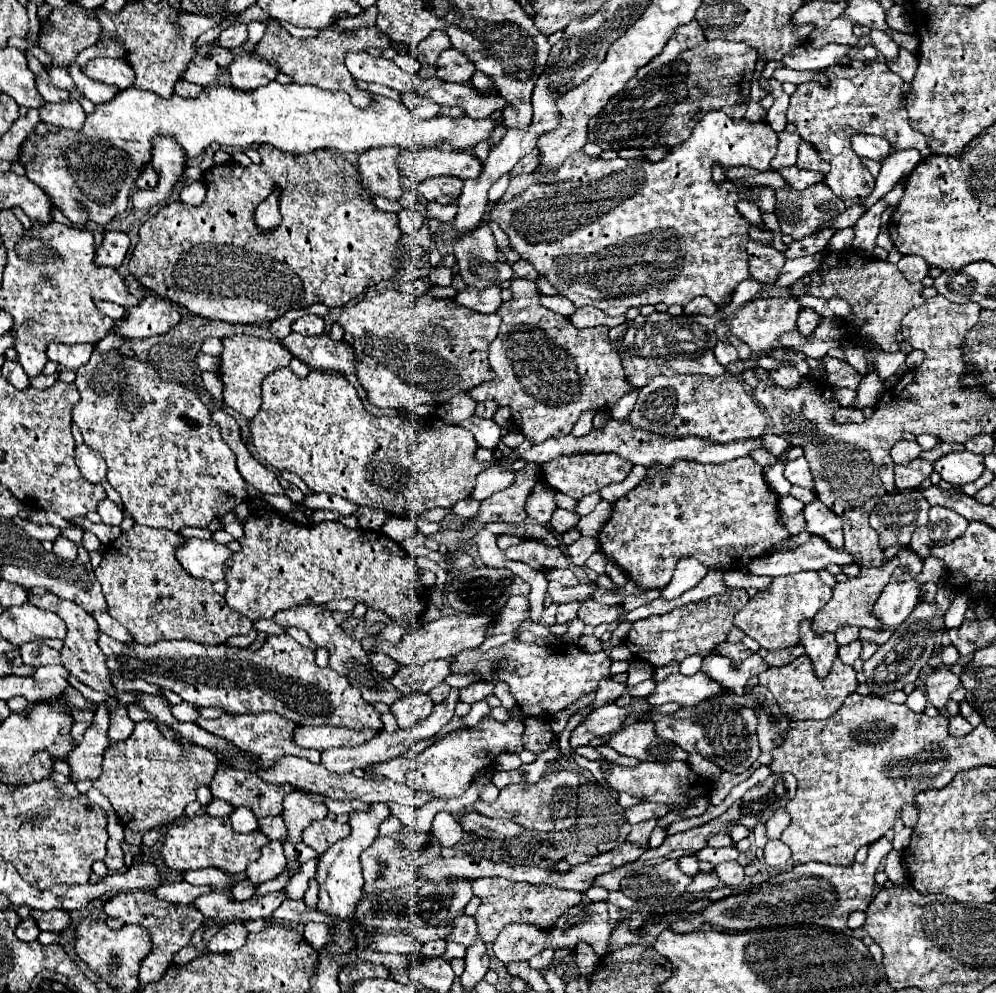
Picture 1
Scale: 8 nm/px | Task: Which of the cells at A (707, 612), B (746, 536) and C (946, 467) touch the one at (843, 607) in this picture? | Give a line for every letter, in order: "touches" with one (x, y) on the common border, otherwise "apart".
A: apart
B: apart
C: apart

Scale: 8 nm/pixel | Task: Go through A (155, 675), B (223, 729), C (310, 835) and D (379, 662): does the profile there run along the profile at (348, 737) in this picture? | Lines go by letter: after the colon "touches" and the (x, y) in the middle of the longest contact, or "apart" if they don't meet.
A: touches (338, 725)
B: touches (299, 745)
C: apart
D: apart

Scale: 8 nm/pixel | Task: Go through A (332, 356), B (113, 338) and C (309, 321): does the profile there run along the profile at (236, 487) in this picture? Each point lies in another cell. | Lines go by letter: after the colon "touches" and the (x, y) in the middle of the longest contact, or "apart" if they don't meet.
A: apart
B: touches (105, 352)
C: apart

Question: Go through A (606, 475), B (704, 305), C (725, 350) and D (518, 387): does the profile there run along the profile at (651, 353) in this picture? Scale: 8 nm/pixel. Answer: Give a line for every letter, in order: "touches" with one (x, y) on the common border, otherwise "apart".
A: apart
B: touches (700, 314)
C: touches (715, 357)
D: touches (611, 345)

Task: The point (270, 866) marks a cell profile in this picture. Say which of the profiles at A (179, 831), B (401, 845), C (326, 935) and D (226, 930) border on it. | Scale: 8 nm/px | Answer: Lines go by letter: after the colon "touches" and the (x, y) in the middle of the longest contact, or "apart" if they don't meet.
A: touches (258, 858)
B: apart
C: apart
D: apart

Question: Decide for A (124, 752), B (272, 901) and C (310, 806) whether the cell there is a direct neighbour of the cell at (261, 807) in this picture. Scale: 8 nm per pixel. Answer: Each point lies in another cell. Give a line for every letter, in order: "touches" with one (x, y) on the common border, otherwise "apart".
A: touches (213, 775)
B: apart
C: touches (283, 799)

